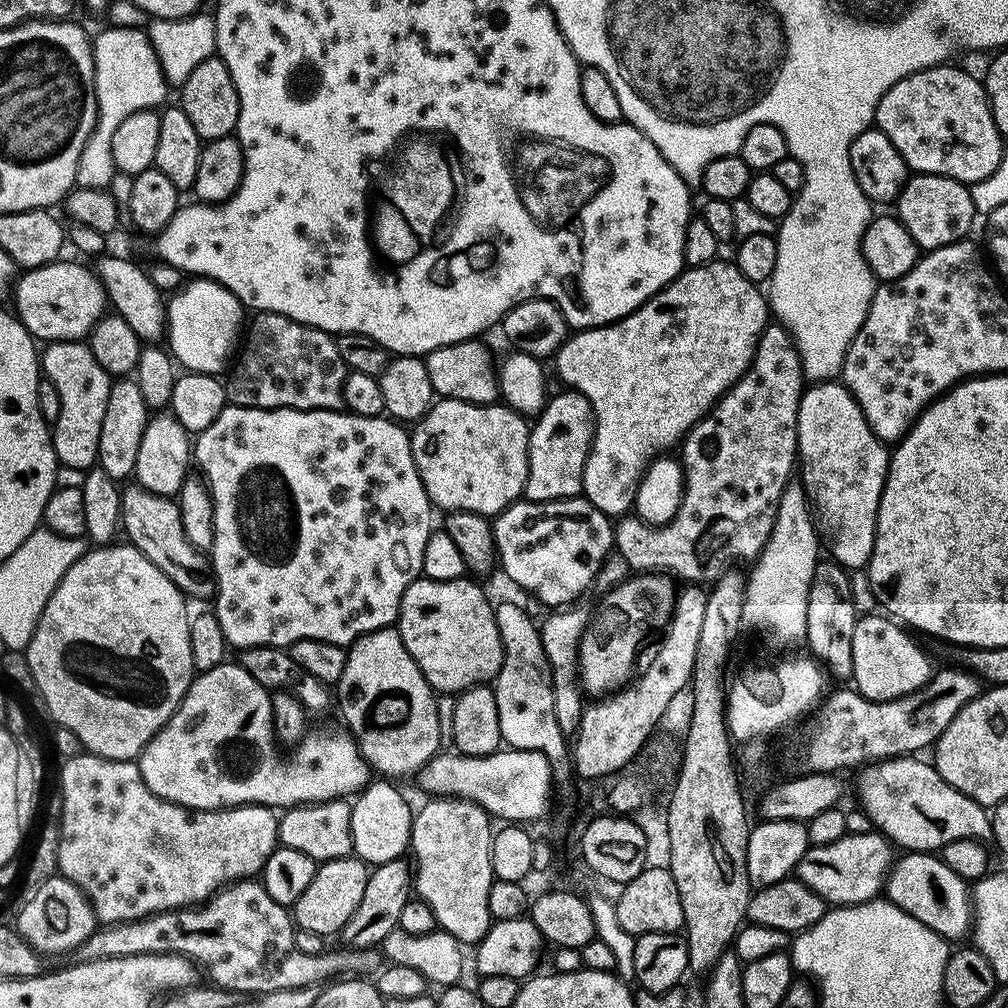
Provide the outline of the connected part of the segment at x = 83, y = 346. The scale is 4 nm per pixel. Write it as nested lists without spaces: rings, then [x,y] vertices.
[[[57,340],[45,348],[48,349],[45,352],[43,349],[40,356],[42,376],[56,387],[58,402],[62,402],[62,410],[58,410],[58,418],[50,428],[56,459],[63,466],[88,470],[98,461],[98,437],[102,435],[102,418],[106,418],[106,401],[110,399],[113,377],[109,376],[106,370],[102,370],[102,366],[98,366],[98,358],[94,358],[87,343],[79,340]]]

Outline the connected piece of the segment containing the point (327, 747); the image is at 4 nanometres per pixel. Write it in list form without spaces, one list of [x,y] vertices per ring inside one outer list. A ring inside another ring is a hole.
[[[225,662],[208,672],[199,673],[187,694],[180,699],[175,714],[138,757],[140,777],[154,795],[189,810],[223,810],[245,804],[263,804],[273,810],[287,810],[297,804],[321,804],[323,800],[348,798],[357,790],[368,787],[369,766],[347,731],[339,732],[336,728],[305,731],[295,741],[293,748],[296,749],[288,757],[276,756],[272,749],[272,697],[269,689],[264,688],[267,687],[236,662]]]

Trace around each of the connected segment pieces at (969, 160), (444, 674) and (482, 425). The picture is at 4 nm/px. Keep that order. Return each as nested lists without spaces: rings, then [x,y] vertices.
[[[952,66],[924,68],[921,72],[910,74],[902,78],[902,82],[890,86],[890,90],[886,90],[886,94],[882,94],[878,102],[874,124],[882,134],[886,134],[886,138],[890,138],[890,142],[894,142],[894,150],[902,154],[913,173],[945,176],[969,186],[976,186],[980,181],[992,176],[994,170],[998,170],[1000,159],[1006,155],[1005,141],[992,117],[983,83],[960,68],[948,67]]]
[[[421,578],[415,580],[409,588],[404,591],[404,597],[400,603],[400,614],[398,617],[398,631],[406,650],[414,658],[414,662],[419,666],[420,672],[426,678],[426,682],[437,693],[440,694],[459,694],[466,688],[474,688],[491,681],[496,676],[499,669],[503,666],[504,646],[499,638],[498,626],[495,624],[495,607],[493,601],[488,601],[488,596],[475,584],[472,578],[461,578],[458,580],[429,580]]]
[[[440,398],[411,429],[414,466],[422,478],[428,499],[437,509],[449,512],[477,512],[495,518],[523,497],[528,481],[528,434],[530,424],[513,408],[500,402],[472,404],[470,401]]]

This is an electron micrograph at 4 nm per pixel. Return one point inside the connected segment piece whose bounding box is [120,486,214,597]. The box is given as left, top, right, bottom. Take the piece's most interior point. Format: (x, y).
(153, 524)

